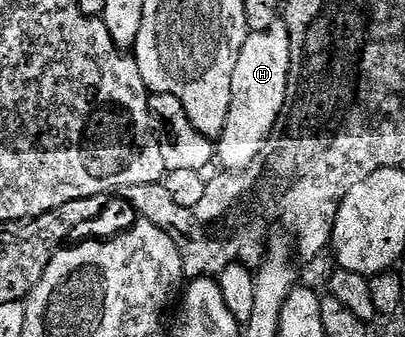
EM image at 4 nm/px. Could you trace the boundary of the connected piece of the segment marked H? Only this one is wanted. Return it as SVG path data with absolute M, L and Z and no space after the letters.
M277 21L266 32L249 32L244 41L244 49L240 49L240 57L236 61L236 73L232 73L232 105L228 109L228 121L224 133L216 140L216 159L231 171L243 171L252 161L256 161L256 153L264 146L274 132L278 119L287 110L286 90L290 73L290 41L289 29L282 21Z

